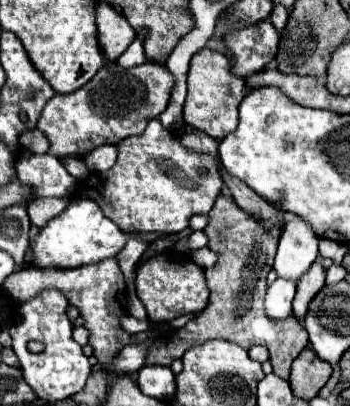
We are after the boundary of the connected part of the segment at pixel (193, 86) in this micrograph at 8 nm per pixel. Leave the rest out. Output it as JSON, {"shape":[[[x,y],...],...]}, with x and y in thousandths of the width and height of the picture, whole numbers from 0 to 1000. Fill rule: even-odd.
{"shape":[[[574,121],[543,150],[534,190],[534,241],[523,261],[523,293],[531,305],[569,323],[637,342],[677,313],[677,264],[700,239],[700,195],[660,180],[660,150],[620,126]]]}

